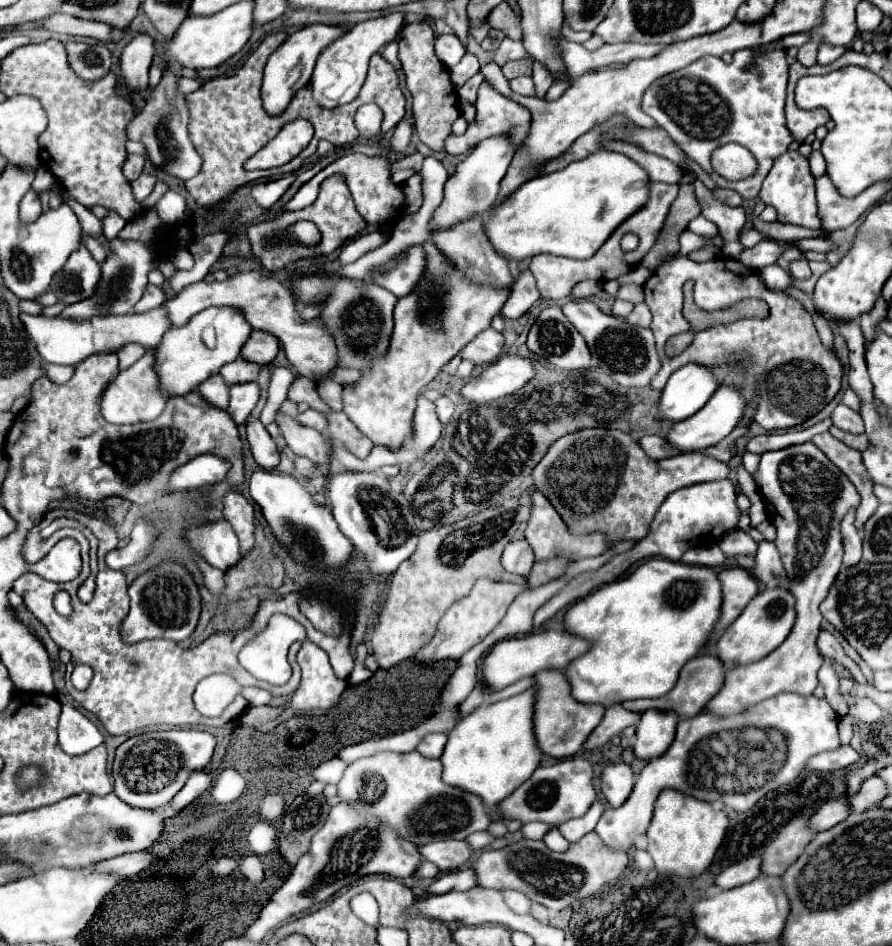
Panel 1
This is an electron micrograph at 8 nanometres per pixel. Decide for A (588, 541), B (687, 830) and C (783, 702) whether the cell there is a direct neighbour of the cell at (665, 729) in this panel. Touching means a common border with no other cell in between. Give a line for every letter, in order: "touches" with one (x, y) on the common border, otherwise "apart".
A: apart
B: apart
C: touches (670, 743)

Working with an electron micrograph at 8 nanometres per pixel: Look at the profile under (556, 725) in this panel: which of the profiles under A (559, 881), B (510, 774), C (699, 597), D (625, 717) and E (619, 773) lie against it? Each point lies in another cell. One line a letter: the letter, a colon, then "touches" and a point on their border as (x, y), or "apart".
A: apart
B: touches (532, 722)
C: touches (574, 697)
D: touches (593, 728)
E: apart

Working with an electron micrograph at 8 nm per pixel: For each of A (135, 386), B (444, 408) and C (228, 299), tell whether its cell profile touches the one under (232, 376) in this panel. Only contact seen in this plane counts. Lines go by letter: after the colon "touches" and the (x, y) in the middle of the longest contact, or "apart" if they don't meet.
A: apart
B: apart
C: apart

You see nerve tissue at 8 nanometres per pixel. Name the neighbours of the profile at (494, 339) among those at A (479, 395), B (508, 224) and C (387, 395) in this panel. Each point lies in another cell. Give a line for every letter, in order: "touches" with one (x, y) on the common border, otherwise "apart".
A: touches (490, 363)
B: apart
C: touches (473, 338)

